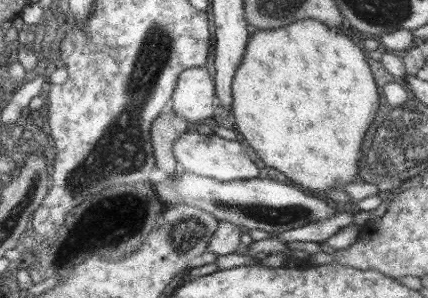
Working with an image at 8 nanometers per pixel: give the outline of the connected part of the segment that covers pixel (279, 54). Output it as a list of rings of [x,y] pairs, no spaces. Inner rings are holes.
[[[306,18],[284,26],[252,34],[243,60],[231,82],[231,112],[240,138],[246,140],[256,156],[294,184],[312,195],[323,195],[330,188],[341,188],[360,179],[360,161],[364,158],[363,138],[378,110],[378,90],[362,50],[346,36],[330,32],[322,23]]]

